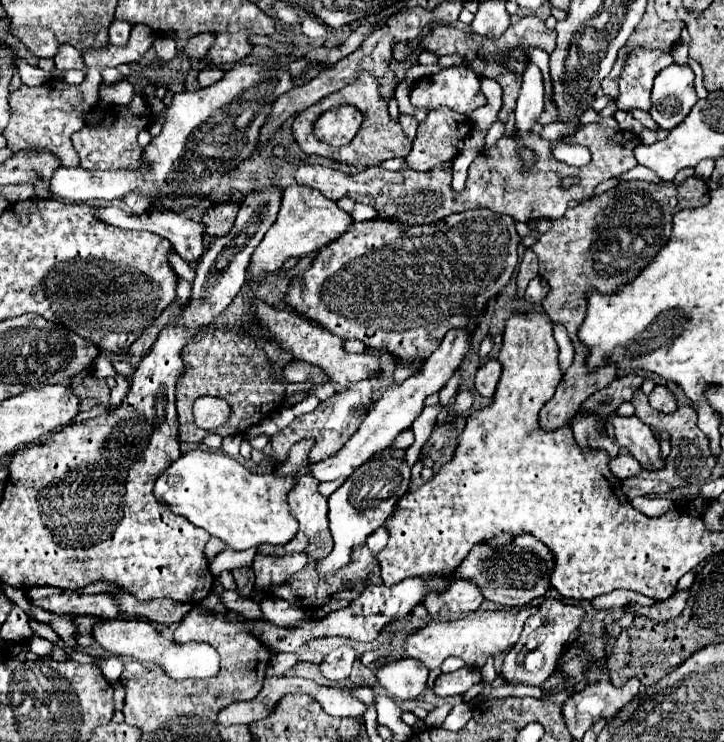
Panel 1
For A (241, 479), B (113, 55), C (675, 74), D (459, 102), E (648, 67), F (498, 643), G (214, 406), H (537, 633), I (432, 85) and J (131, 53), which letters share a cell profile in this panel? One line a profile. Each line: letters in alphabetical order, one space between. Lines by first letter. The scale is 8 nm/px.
A
B J
C
D I
E
F
G
H

